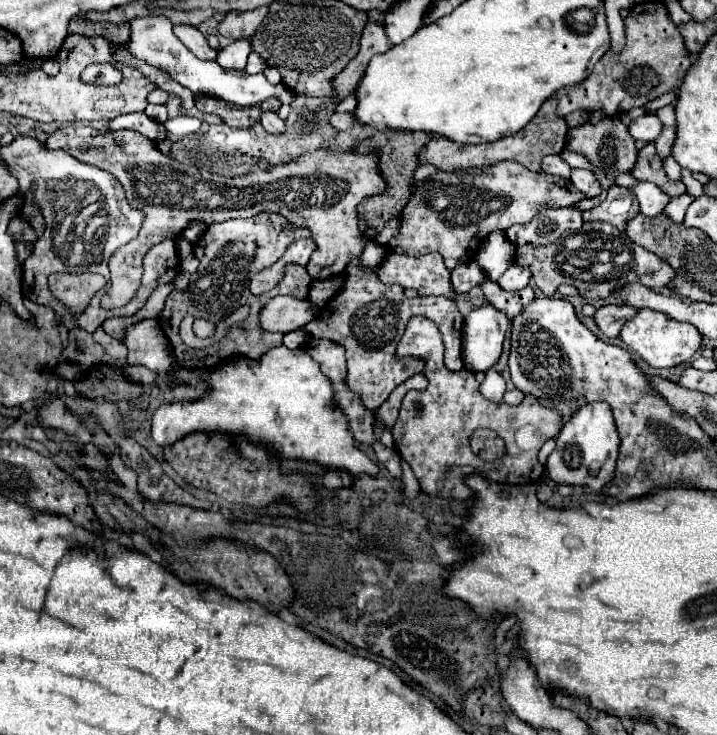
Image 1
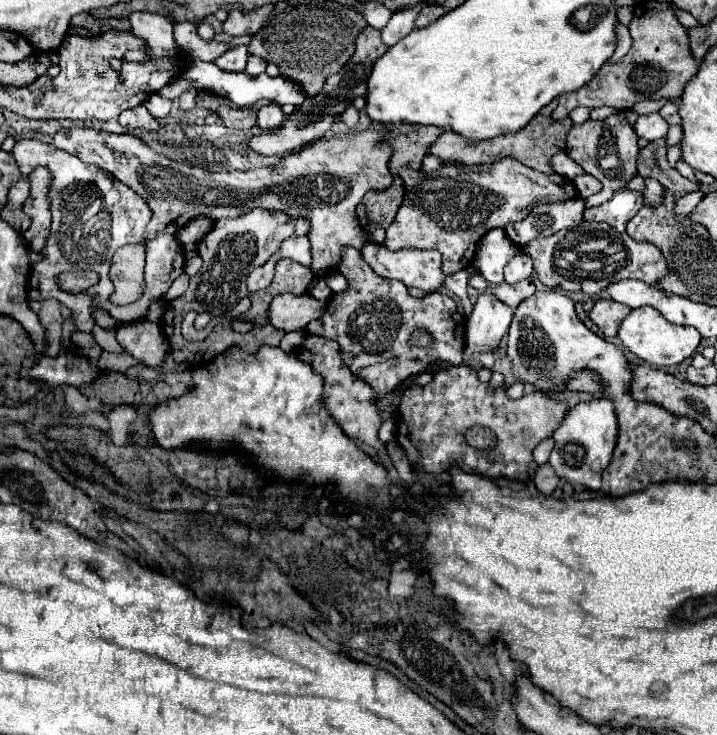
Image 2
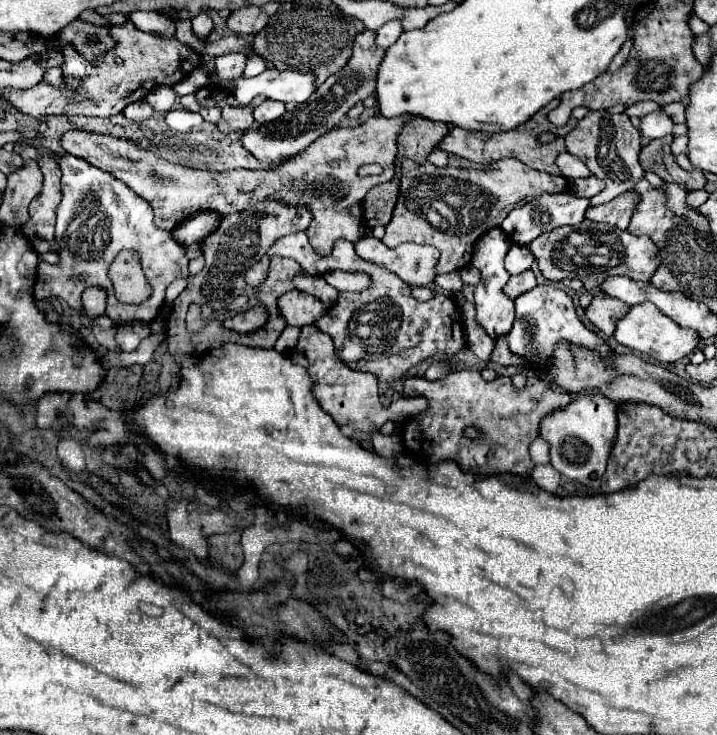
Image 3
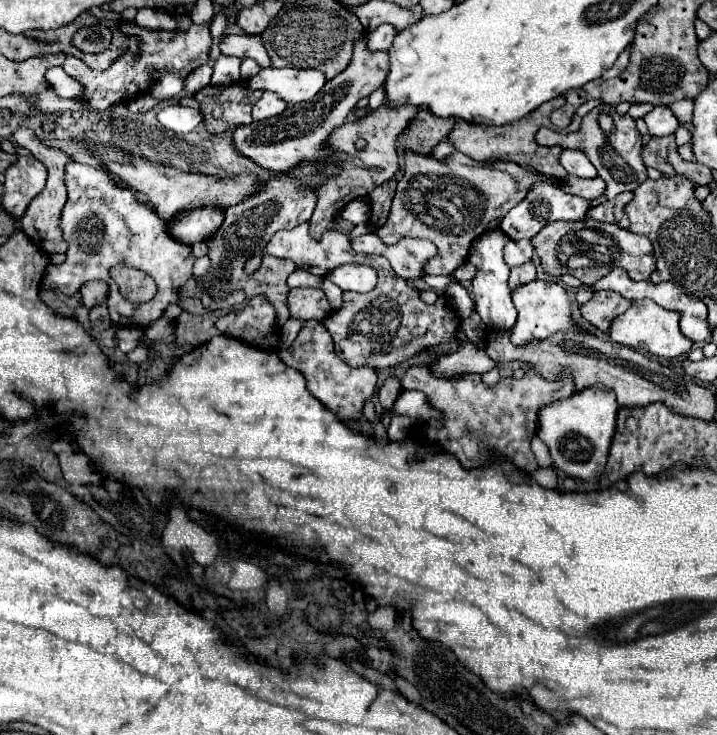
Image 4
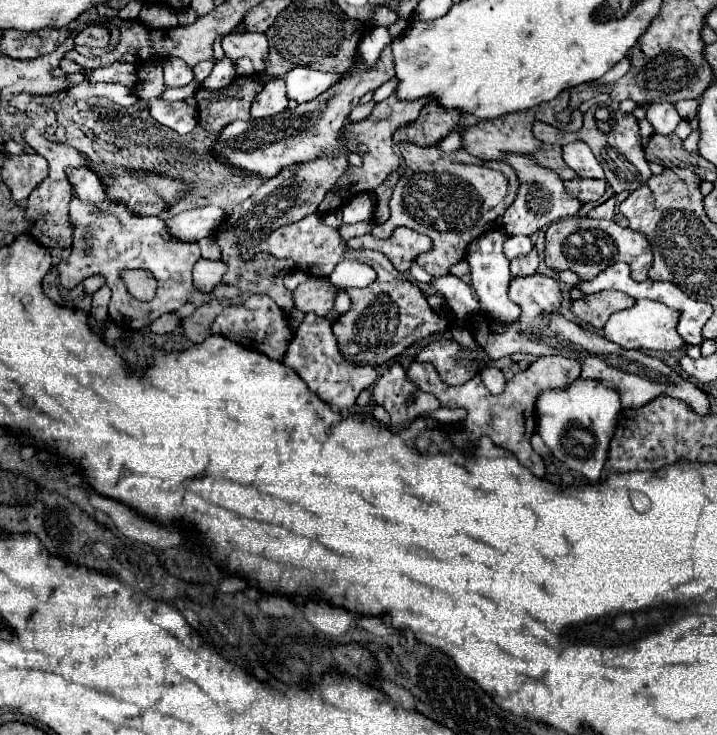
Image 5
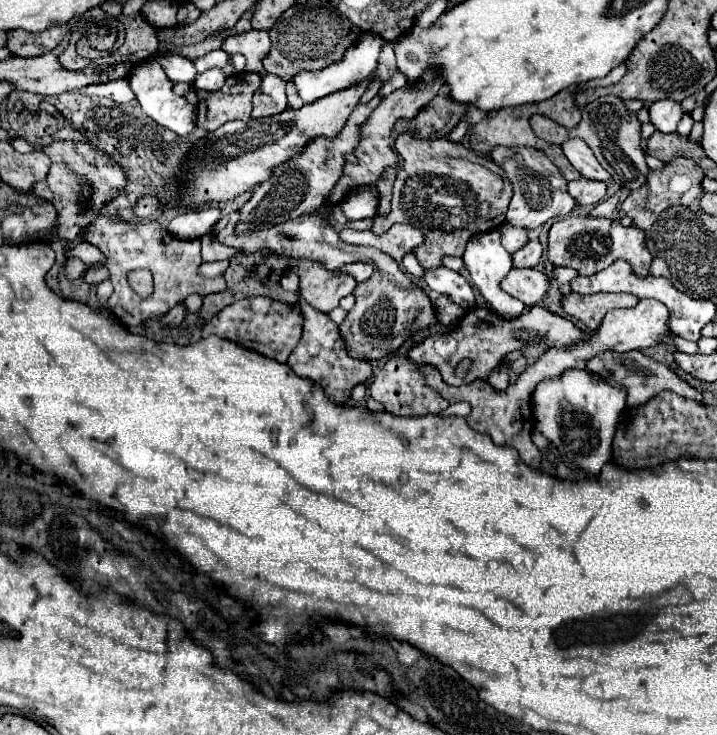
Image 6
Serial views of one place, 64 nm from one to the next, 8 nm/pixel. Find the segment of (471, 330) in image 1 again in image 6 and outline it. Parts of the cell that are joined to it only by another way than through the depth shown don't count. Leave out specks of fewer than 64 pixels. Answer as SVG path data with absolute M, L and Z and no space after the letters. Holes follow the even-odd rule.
M492 230L492 232L484 232L480 236L474 236L464 252L464 264L470 272L472 284L478 288L478 292L482 294L482 298L486 300L488 308L496 314L500 314L506 320L512 320L516 316L520 316L524 312L524 304L520 304L520 300L508 296L502 288L500 282L509 273L512 268L512 255L509 254L501 244L502 234L500 230Z

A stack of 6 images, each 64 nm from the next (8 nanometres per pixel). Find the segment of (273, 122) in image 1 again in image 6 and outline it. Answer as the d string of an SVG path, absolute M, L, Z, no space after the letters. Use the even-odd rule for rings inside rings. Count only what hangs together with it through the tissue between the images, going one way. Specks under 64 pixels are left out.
M266 74L266 76L262 78L260 90L254 94L252 118L274 116L274 114L278 114L278 112L284 112L286 108L288 108L286 82L280 80L278 76Z

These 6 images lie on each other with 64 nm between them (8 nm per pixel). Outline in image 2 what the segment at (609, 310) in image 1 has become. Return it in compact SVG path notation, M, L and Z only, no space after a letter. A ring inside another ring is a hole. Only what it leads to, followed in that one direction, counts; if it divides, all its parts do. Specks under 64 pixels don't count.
M598 300L590 312L590 318L594 320L594 324L602 330L602 334L606 338L614 338L618 332L620 322L630 314L632 310L620 302L614 300Z

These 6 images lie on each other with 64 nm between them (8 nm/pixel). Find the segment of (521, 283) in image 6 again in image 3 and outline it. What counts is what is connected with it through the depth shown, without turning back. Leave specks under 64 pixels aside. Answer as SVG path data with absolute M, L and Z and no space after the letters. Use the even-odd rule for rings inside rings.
M552 284L536 286L534 290L516 298L516 320L506 338L508 338L510 352L516 356L522 356L526 360L526 368L532 368L536 378L540 378L540 380L546 380L546 374L542 370L554 358L556 344L560 340L566 340L568 344L578 346L578 348L600 352L600 356L604 356L604 358L612 356L612 348L580 322L580 318L576 316L572 298L564 290L554 288Z

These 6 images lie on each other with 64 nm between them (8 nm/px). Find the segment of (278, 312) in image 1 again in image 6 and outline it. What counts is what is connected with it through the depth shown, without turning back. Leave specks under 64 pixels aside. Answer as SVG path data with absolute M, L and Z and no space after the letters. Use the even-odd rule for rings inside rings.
M286 258L300 276L300 296L306 304L320 312L330 312L338 306L342 296L352 294L356 288L356 282L350 276L328 272L322 268L322 264L312 264L310 260L292 260Z

